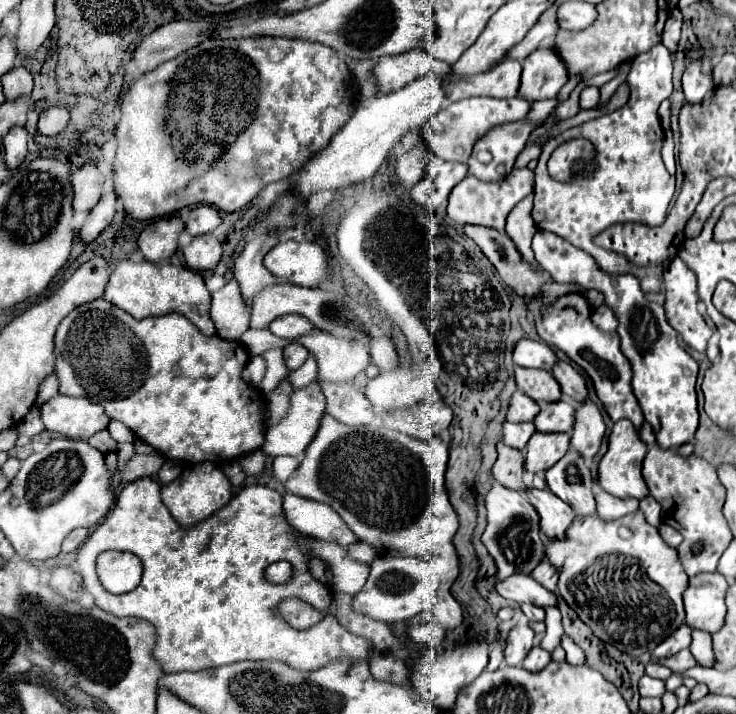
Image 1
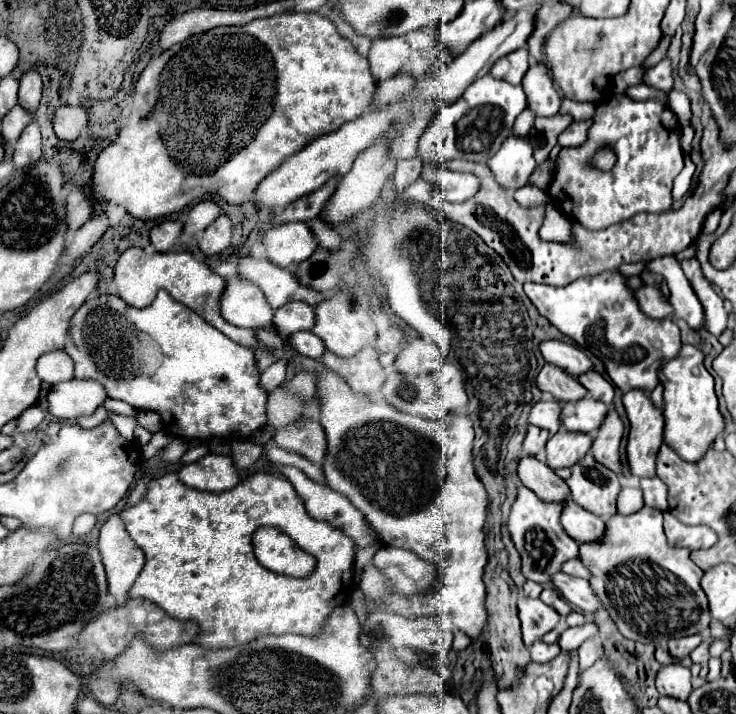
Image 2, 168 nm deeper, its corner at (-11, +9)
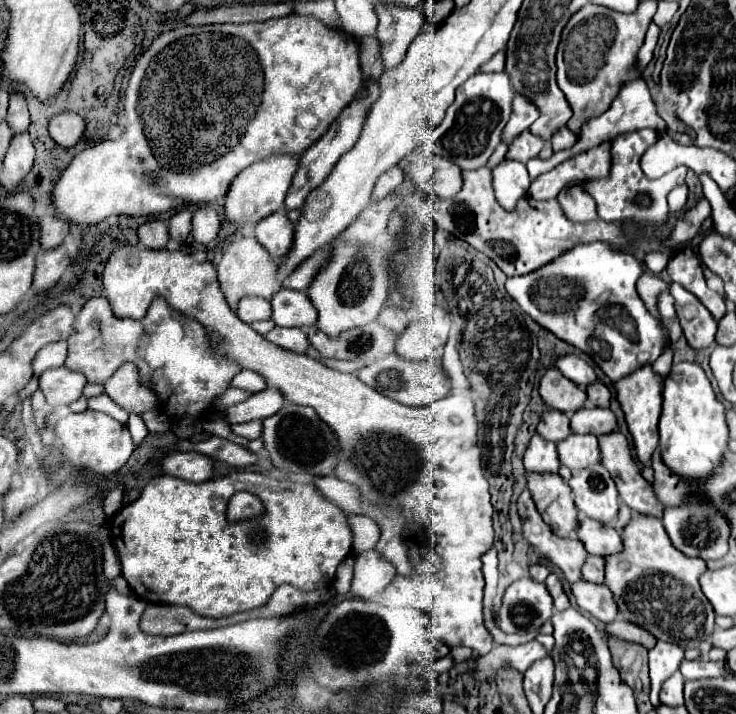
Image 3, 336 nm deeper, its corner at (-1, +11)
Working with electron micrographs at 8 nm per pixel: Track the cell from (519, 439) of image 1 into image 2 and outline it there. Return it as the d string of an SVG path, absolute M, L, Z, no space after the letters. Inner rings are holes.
M528 425L526 439L524 439L524 445L522 445L522 453L524 455L538 455L544 449L544 443L548 441L548 437L550 437L548 431Z

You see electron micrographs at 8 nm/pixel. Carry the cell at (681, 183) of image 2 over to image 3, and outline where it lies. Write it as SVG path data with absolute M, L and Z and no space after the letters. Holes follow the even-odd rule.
M678 185L670 195L668 195L668 205L670 211L674 215L680 215L686 209L686 201L688 201L688 187L686 185Z

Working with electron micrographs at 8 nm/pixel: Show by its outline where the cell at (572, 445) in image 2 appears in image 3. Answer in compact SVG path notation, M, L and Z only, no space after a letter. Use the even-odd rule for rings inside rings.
M572 435L564 441L558 441L558 455L562 465L570 471L580 471L590 465L600 463L598 437L594 435Z

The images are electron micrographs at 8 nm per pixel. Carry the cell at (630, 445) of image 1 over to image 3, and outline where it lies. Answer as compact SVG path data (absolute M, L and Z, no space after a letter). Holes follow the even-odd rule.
M642 365L642 369L636 369L630 377L622 377L620 381L614 383L618 401L624 409L626 421L628 421L628 429L634 437L636 455L642 463L646 463L652 457L654 449L658 447L658 419L660 419L660 411L662 411L662 383L664 383L664 377L658 375L652 369L652 365Z

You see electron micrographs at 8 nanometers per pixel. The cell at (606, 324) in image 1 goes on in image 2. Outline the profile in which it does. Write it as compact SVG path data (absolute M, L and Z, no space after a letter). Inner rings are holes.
M640 287L636 291L636 301L638 301L638 307L652 319L664 317L672 311L672 307L664 303L664 297L656 287Z

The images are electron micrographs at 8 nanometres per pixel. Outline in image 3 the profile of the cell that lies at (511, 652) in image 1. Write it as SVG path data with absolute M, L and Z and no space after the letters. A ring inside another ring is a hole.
M532 577L514 581L502 597L496 613L496 623L504 633L530 633L538 631L552 615L552 597L546 583Z

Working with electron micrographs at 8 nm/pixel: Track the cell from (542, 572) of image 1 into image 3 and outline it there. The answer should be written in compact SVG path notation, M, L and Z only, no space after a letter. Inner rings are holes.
M588 555L586 559L586 565L582 569L582 577L584 580L603 584L605 578L605 563L604 557L594 557L594 555Z

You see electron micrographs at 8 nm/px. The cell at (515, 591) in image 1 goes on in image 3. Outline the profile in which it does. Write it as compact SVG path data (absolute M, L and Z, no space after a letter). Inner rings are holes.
M578 581L572 585L572 593L580 609L588 611L592 617L600 619L602 623L610 623L618 615L618 605L614 595L606 585L594 585L588 581Z

